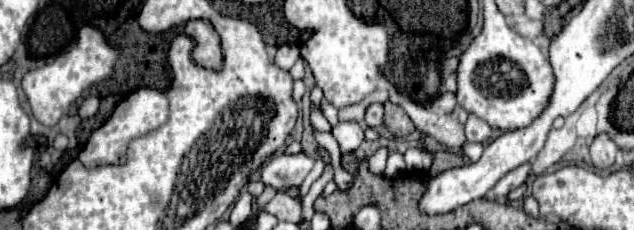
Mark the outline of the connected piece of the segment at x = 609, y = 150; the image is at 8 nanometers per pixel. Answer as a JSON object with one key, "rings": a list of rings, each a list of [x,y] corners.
{"rings":[[[598,134],[590,146],[590,156],[592,156],[592,164],[598,168],[608,168],[614,164],[616,158],[616,150],[618,146],[612,142],[612,138],[608,134]]]}

